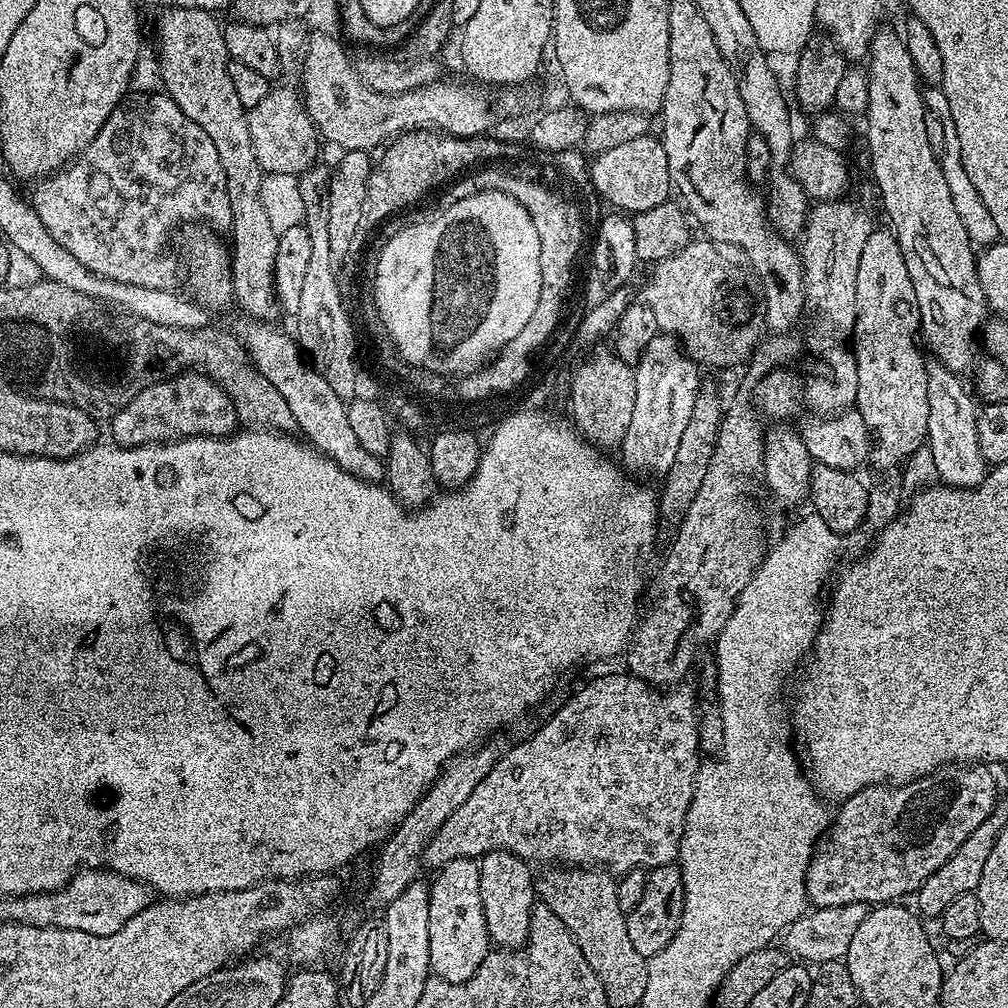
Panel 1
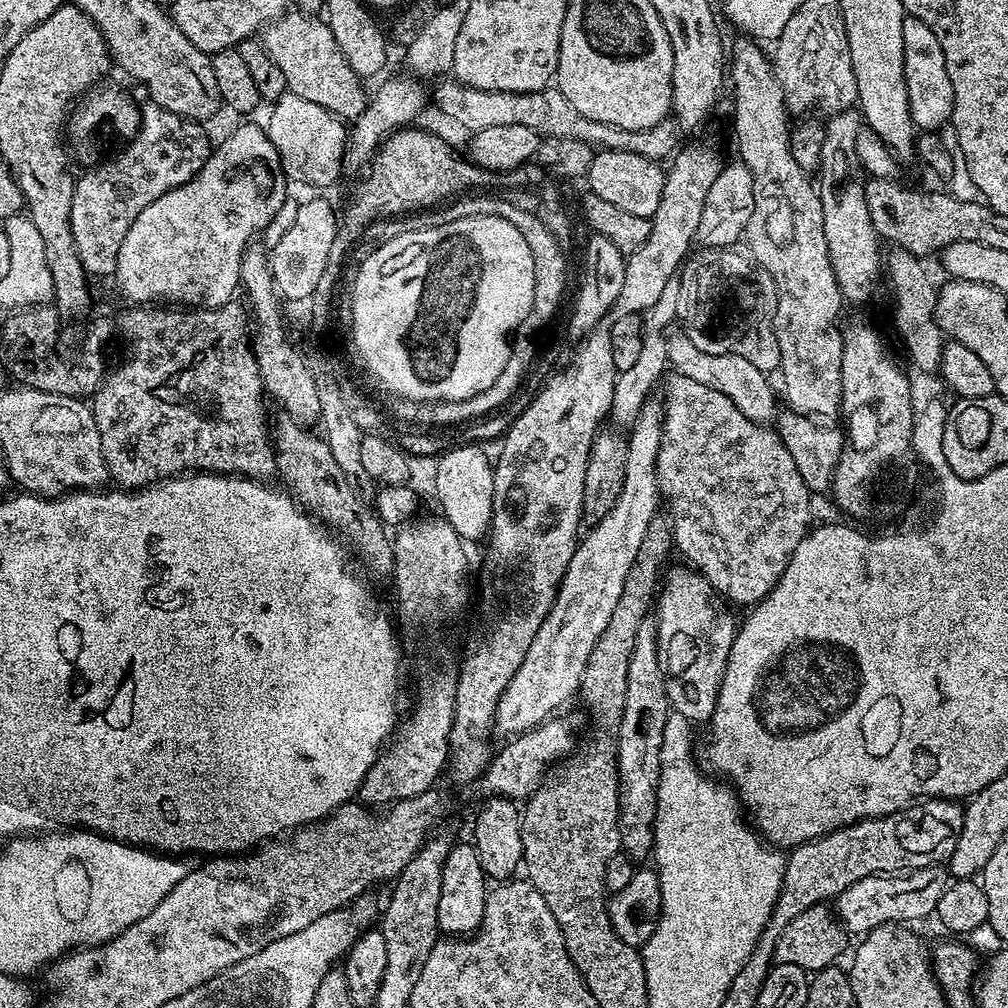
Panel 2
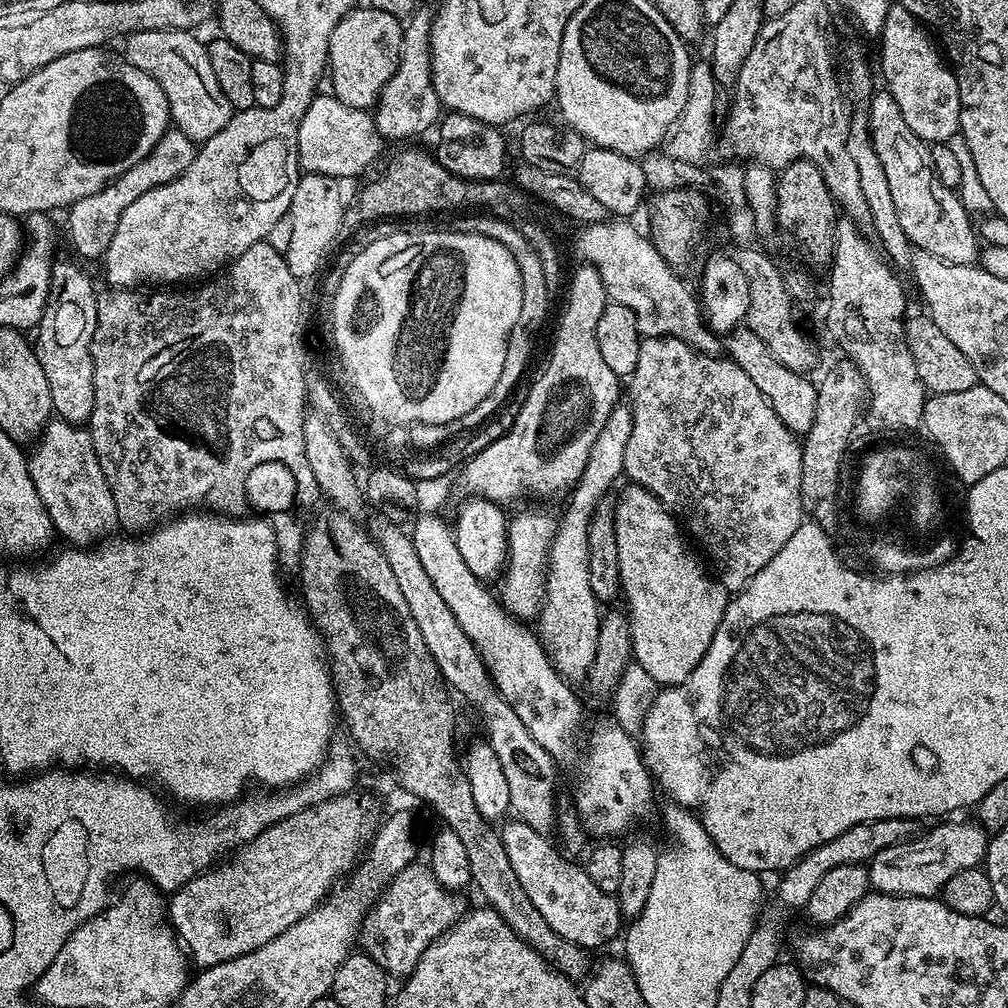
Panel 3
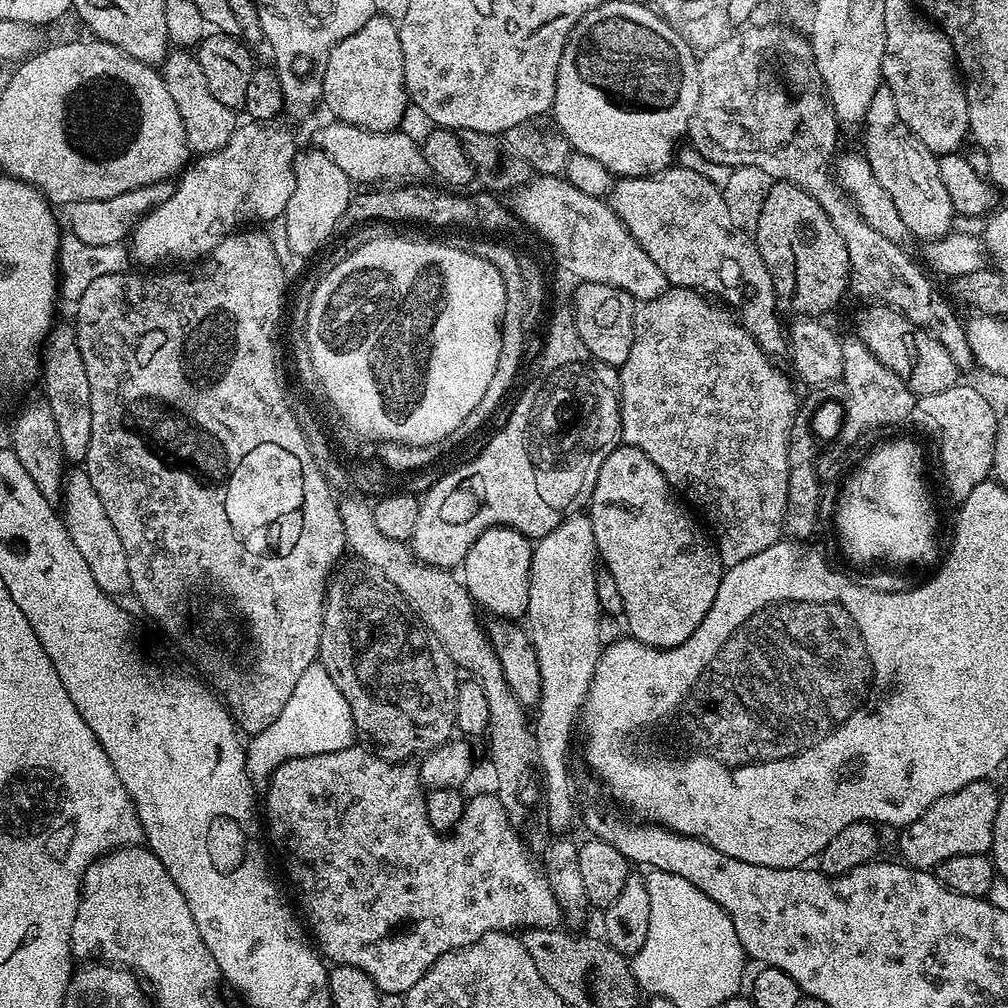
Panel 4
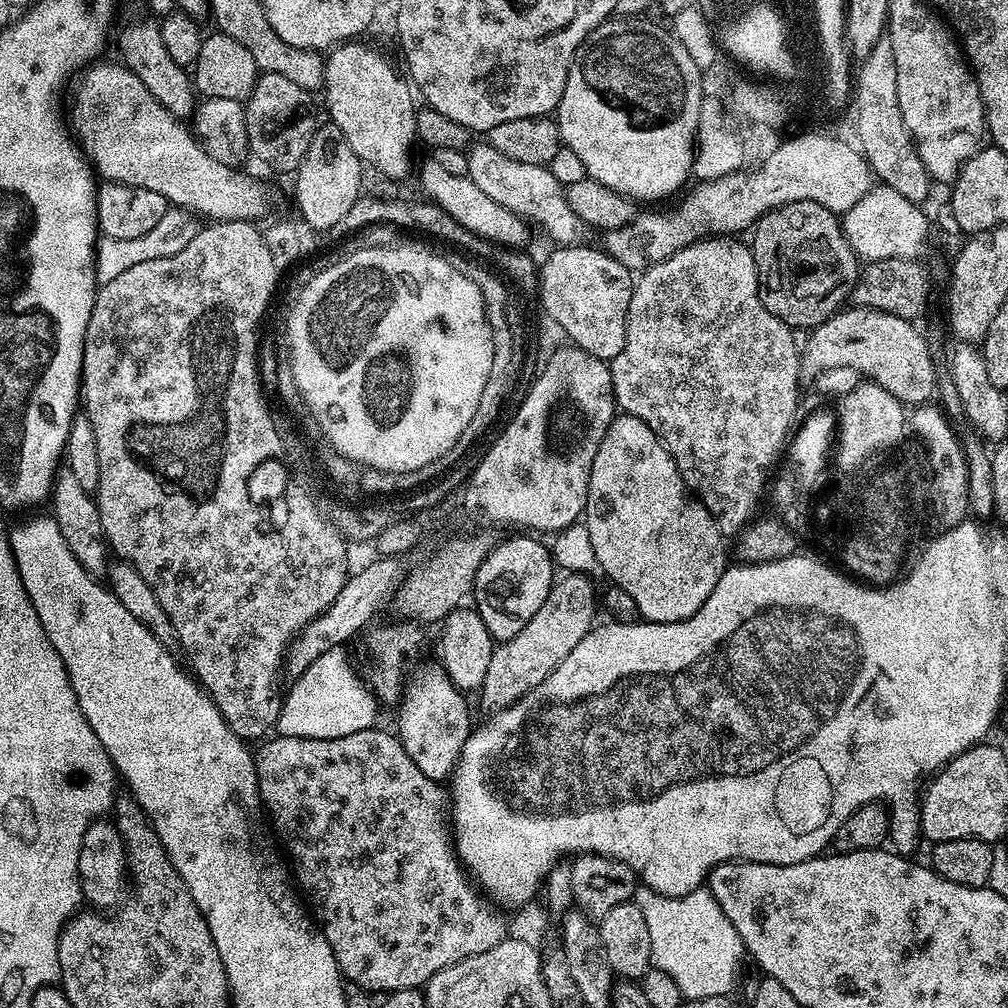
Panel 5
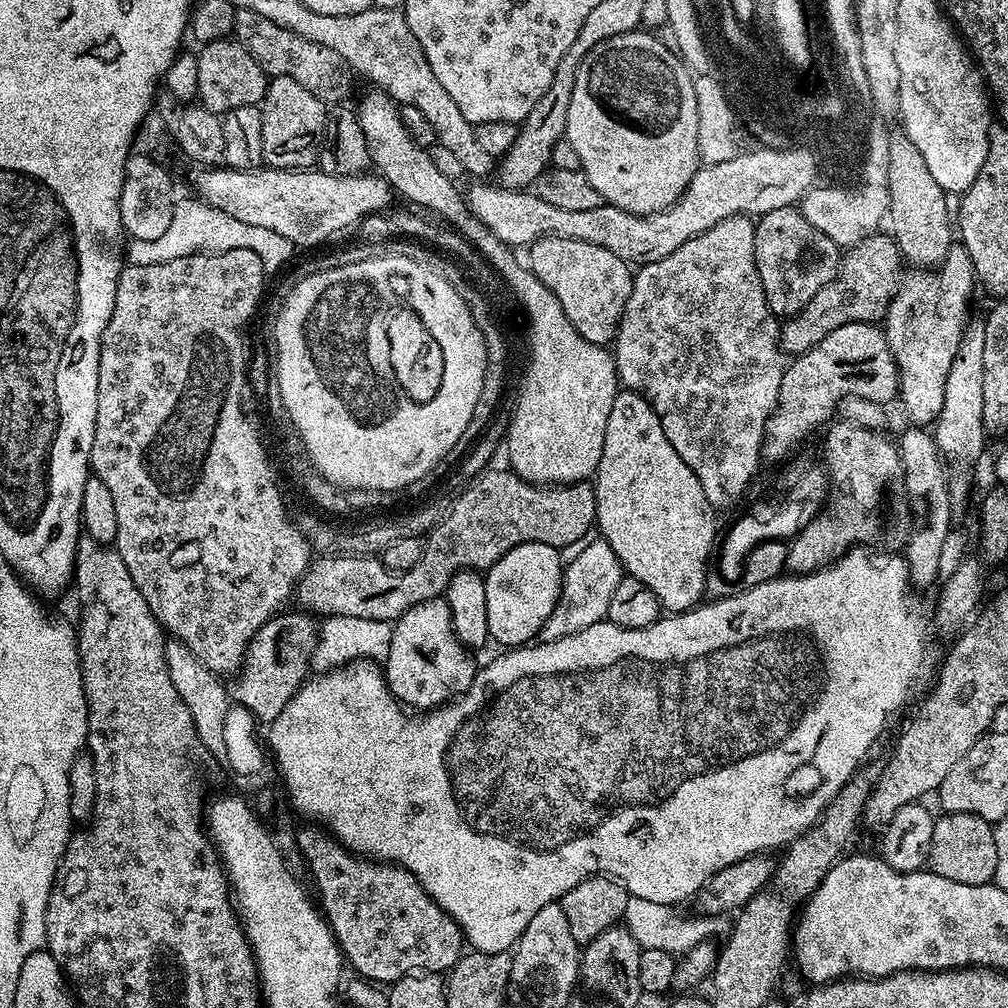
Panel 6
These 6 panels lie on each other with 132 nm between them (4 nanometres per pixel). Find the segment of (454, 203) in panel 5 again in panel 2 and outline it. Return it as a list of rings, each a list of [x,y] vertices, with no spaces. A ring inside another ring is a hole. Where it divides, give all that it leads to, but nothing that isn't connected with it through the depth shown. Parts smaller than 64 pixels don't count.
[[[289,91],[271,108],[266,131],[278,150],[285,177],[292,182],[297,180],[300,184],[309,184],[312,188],[330,187],[342,175],[344,167],[344,147],[349,133],[345,121],[330,114],[330,110],[314,102],[306,102],[306,98],[298,98],[298,94]]]

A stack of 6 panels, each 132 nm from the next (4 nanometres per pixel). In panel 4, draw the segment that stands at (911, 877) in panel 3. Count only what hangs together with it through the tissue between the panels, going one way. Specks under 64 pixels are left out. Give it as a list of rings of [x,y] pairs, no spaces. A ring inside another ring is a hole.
[[[979,780],[946,798],[938,798],[926,814],[903,825],[899,859],[911,868],[932,870],[946,858],[954,858],[958,854],[987,853],[992,846],[999,805],[998,788],[988,780]]]

